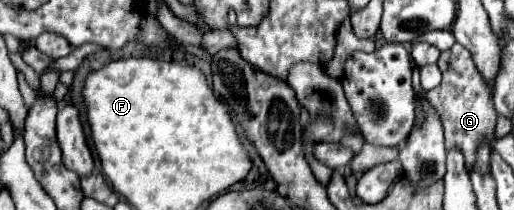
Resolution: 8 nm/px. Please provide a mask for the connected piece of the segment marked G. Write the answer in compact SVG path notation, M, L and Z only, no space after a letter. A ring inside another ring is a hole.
M454 43L452 49L440 53L438 67L444 79L436 89L426 91L426 101L432 109L436 109L444 125L446 149L460 149L466 159L466 171L472 173L476 165L476 147L480 147L480 143L488 143L492 149L496 143L498 115L496 107L492 105L492 83L480 77L480 71L472 61L472 53L468 53L468 49L464 49L460 43Z

